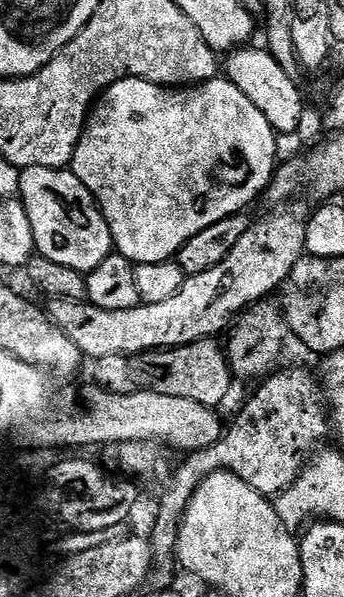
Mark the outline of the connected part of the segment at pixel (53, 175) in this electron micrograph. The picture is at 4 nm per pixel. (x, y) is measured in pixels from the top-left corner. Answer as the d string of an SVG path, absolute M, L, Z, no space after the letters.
M30 167L23 170L20 175L18 196L24 202L26 215L30 215L30 227L34 227L34 243L39 256L54 263L62 263L62 267L74 267L74 271L85 275L92 273L94 267L102 263L102 259L112 256L114 246L104 212L100 210L95 197L84 186L82 179L78 179L67 168Z

